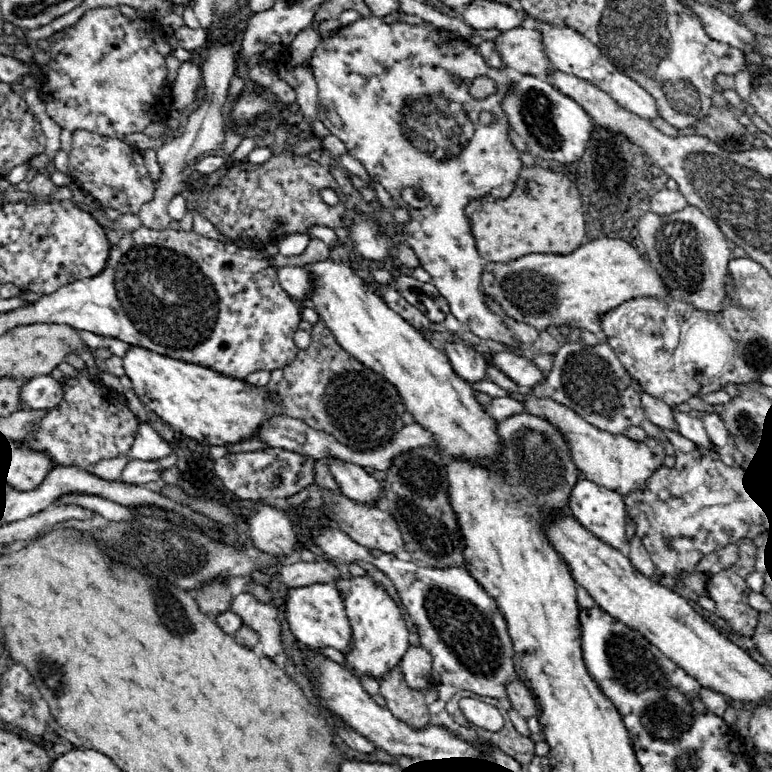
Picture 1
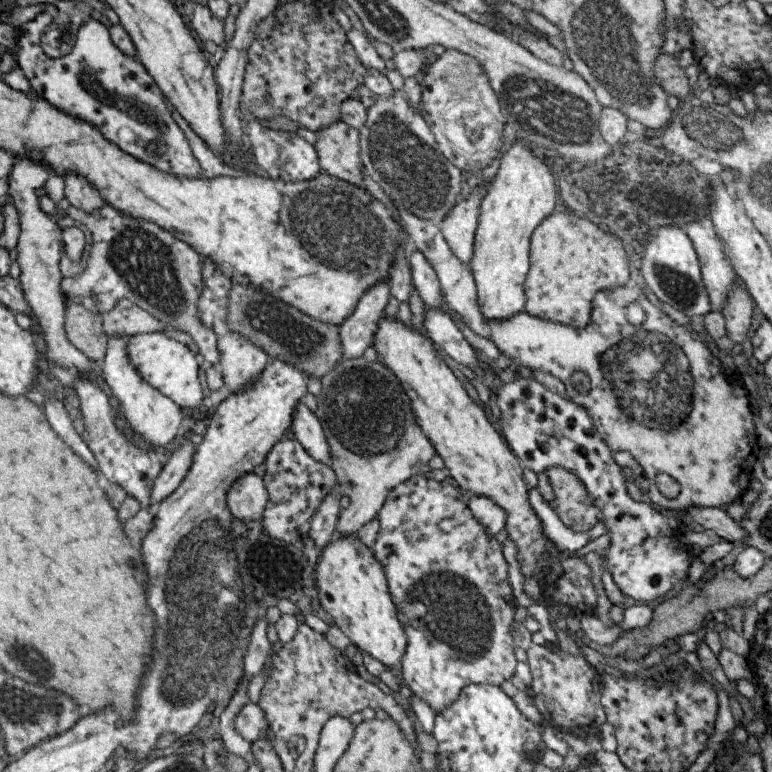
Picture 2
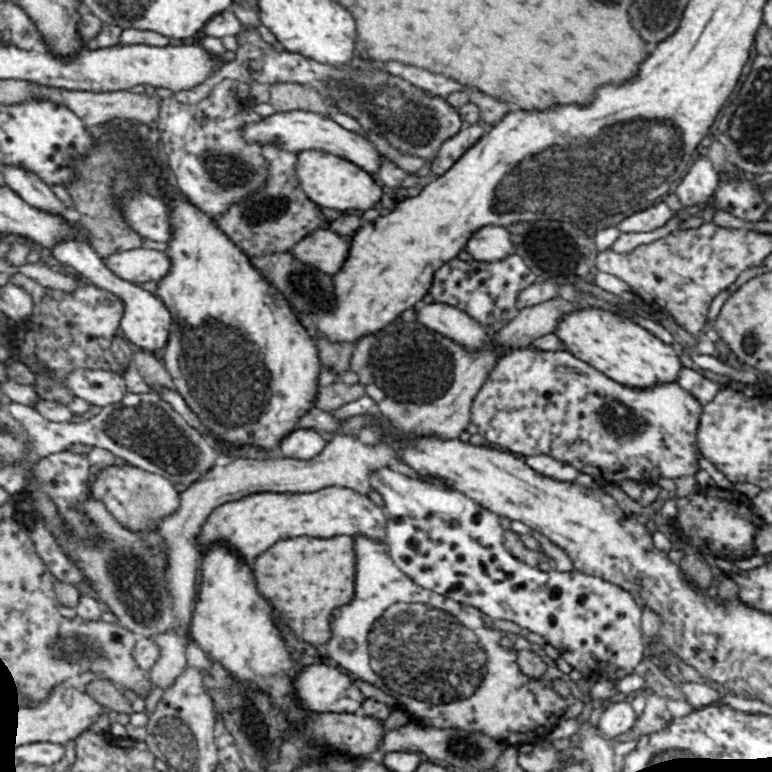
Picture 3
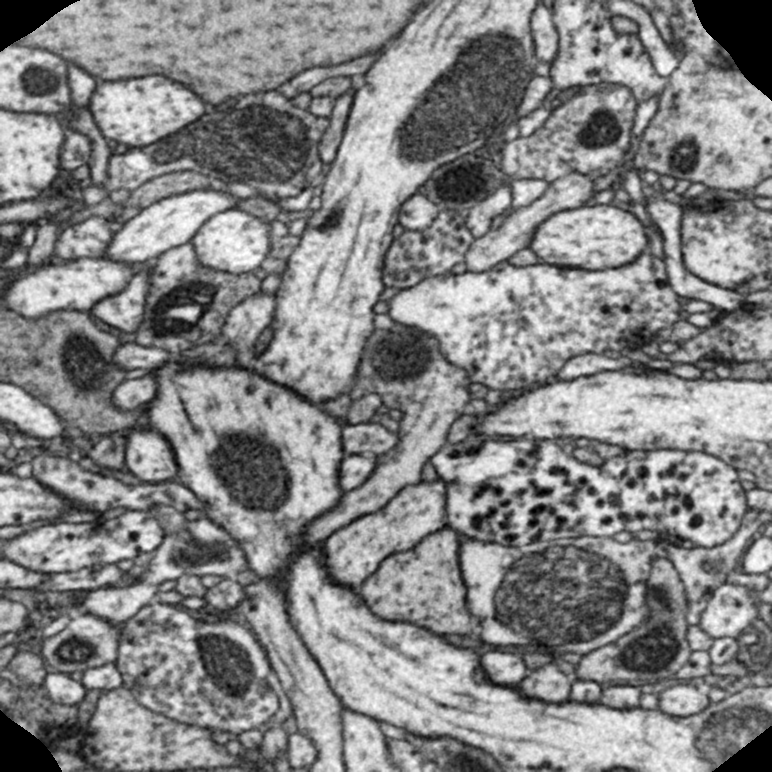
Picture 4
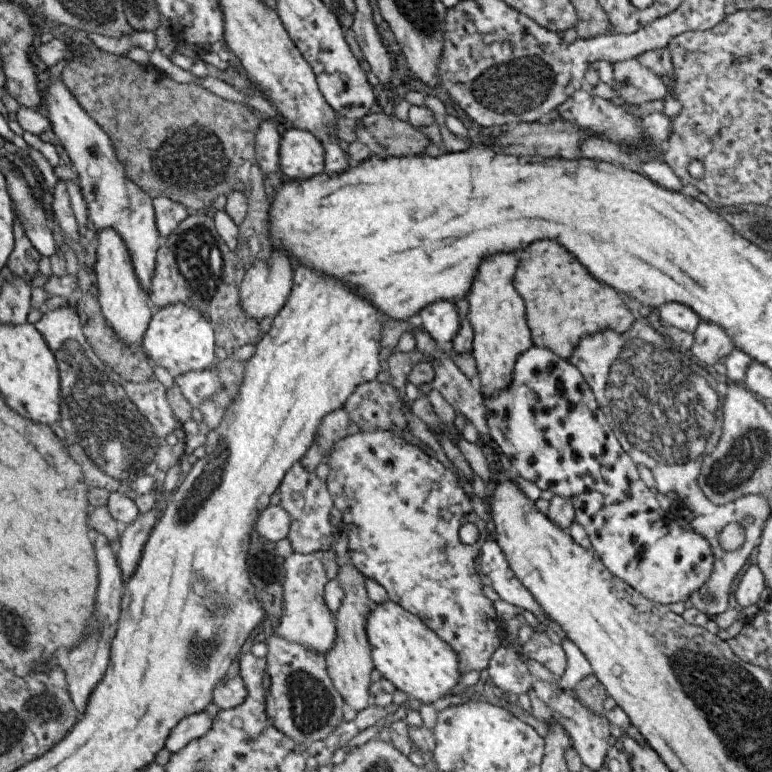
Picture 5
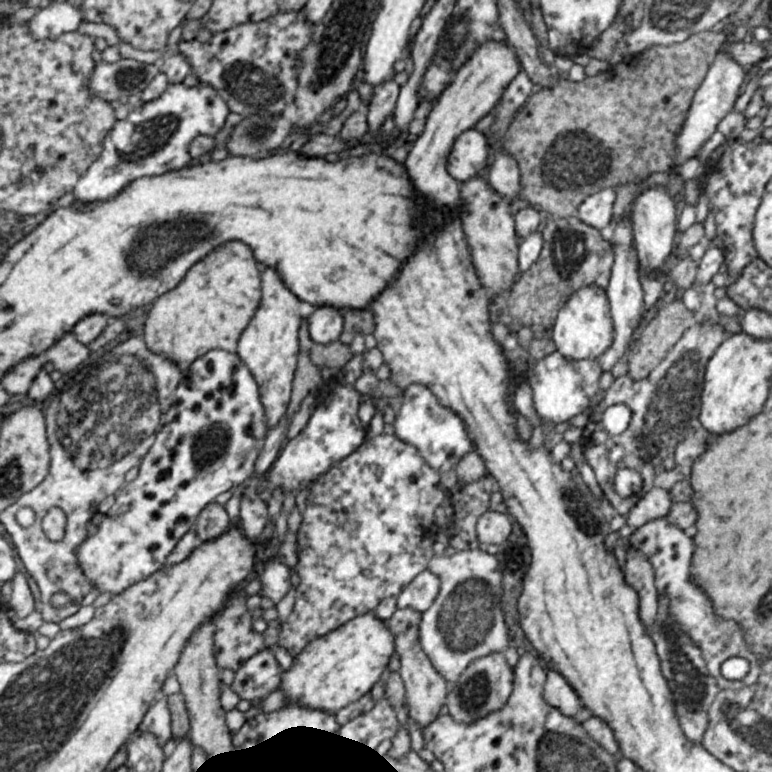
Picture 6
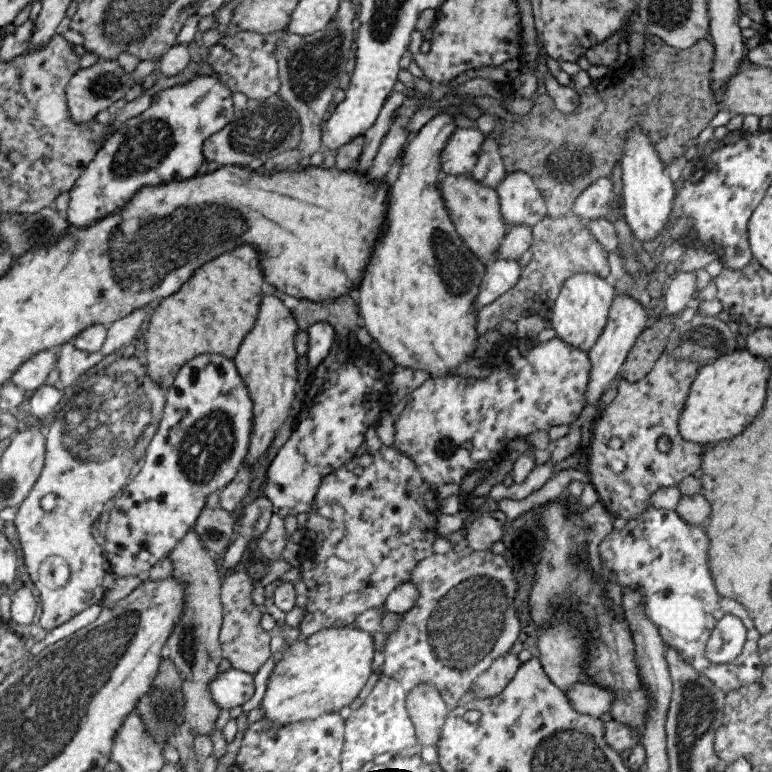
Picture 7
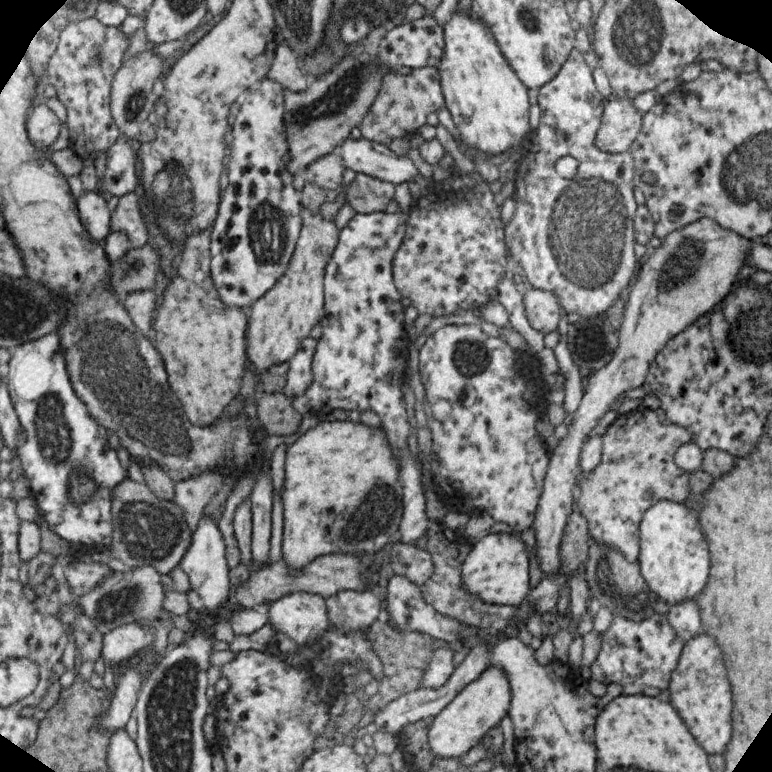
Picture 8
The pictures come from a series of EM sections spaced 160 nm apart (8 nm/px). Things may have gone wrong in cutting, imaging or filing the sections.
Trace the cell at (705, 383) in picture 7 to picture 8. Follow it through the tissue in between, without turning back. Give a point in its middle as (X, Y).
(673, 561)

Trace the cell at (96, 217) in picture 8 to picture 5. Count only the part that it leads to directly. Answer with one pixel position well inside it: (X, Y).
(759, 379)

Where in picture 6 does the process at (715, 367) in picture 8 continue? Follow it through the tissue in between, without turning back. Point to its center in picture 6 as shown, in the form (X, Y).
(668, 550)

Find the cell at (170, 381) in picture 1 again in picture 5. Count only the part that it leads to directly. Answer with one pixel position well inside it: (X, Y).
(422, 666)

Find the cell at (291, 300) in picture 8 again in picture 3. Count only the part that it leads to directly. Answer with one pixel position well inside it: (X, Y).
(249, 525)

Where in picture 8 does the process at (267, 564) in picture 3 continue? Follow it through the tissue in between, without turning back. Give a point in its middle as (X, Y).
(201, 338)

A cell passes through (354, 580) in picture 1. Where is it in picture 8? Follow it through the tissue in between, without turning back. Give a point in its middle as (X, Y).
(496, 568)

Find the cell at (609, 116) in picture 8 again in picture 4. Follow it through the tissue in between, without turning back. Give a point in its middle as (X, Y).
(574, 190)

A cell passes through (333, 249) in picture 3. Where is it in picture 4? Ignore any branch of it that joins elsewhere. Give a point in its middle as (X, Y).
(246, 322)

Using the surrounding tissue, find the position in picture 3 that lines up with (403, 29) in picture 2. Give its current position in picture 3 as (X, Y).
(35, 453)

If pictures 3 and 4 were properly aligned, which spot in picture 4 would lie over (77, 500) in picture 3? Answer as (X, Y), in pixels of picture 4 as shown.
(175, 639)

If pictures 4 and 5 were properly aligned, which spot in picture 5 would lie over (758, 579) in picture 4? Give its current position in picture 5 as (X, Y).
(766, 561)

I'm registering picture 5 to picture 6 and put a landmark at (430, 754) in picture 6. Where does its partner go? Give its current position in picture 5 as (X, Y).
(341, 754)

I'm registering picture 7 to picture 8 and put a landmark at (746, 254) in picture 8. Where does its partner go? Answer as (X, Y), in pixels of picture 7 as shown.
(611, 698)

